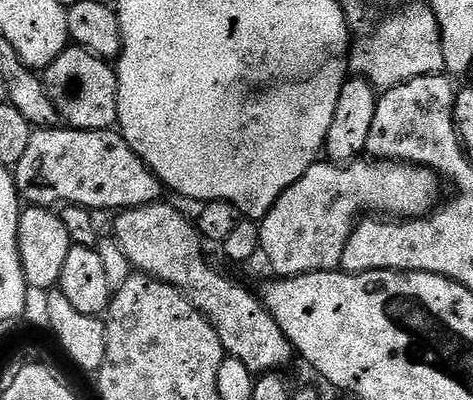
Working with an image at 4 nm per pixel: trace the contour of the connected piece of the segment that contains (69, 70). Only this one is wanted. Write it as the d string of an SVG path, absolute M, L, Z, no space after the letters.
M70 46L51 62L51 66L44 69L43 83L51 102L57 107L58 117L68 127L87 130L88 132L107 132L117 124L117 73L114 65L108 60L101 59L86 48Z

